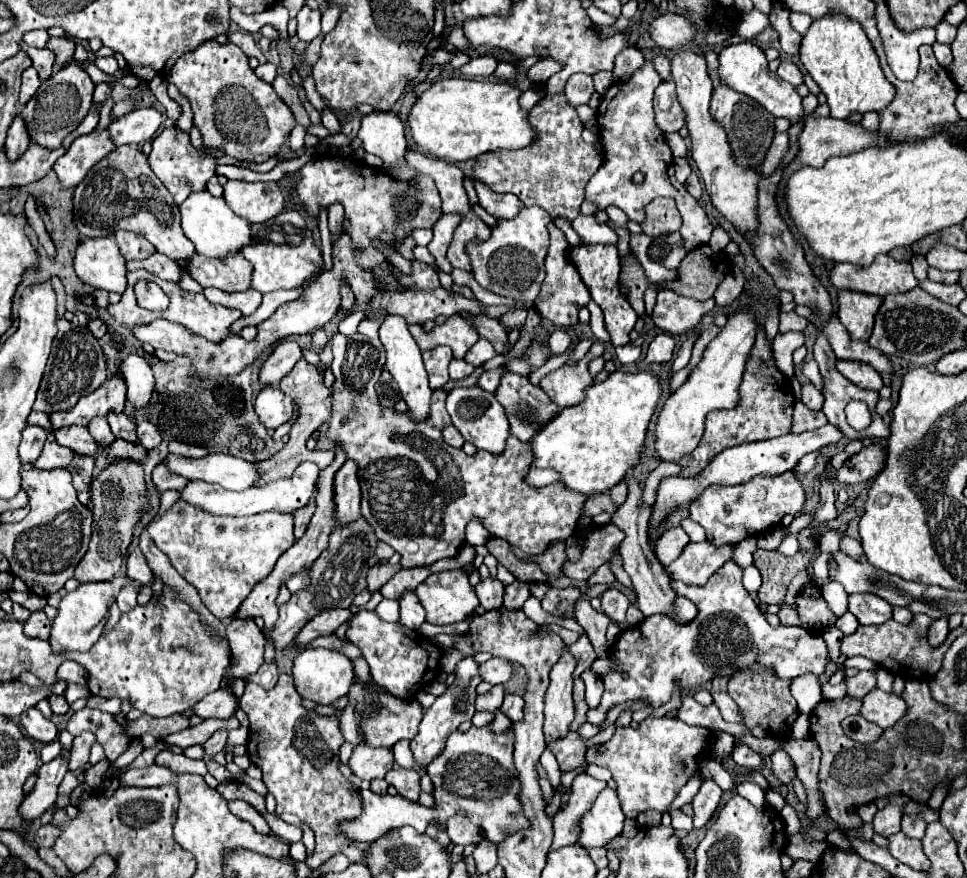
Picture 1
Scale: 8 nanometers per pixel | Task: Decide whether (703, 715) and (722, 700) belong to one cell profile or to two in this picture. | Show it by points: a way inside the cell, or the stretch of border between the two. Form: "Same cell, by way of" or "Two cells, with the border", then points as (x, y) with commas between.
Two cells, with the border (713, 703), (718, 707), (718, 710), (720, 711), (722, 718), (726, 720), (726, 722), (742, 723)

